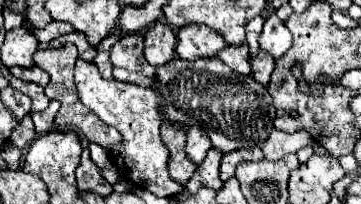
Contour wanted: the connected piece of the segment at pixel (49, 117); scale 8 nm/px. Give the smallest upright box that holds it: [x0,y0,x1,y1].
[30,100,60,134]

